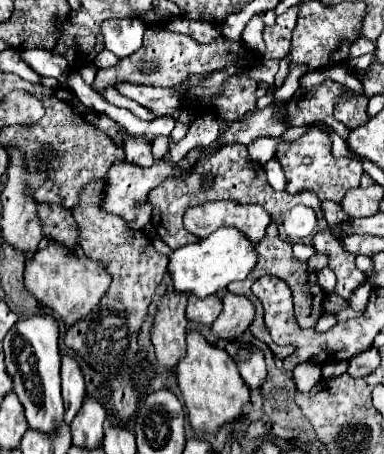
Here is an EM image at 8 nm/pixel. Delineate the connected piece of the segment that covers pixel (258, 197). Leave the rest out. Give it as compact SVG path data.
M223 145L219 151L207 155L201 159L191 175L185 181L167 179L163 185L153 189L149 193L149 201L153 203L153 227L159 233L159 237L171 247L179 249L187 245L187 229L183 227L183 213L193 205L203 205L209 201L239 201L239 203L257 203L263 205L269 215L281 223L283 219L283 205L295 205L297 197L291 197L287 193L275 191L267 183L267 175L263 165L251 161L245 145Z

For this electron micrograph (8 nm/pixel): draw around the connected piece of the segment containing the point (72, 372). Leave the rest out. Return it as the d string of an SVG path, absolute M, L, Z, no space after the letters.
M69 355L61 359L61 391L65 401L65 423L71 423L75 413L81 409L85 397L85 383L79 363Z

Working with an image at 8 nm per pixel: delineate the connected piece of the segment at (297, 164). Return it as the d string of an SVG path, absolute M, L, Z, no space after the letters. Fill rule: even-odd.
M309 127L309 131L305 131L299 139L295 141L283 141L281 145L277 145L277 153L275 153L277 161L283 167L285 173L285 181L287 193L297 193L301 189L309 189L315 191L319 201L335 201L341 203L343 195L353 189L359 187L359 179L363 175L363 167L359 161L353 159L335 159L331 155L331 137L327 131L323 131L321 127Z

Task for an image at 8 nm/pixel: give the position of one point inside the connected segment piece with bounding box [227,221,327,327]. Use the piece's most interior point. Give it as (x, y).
(275, 256)

